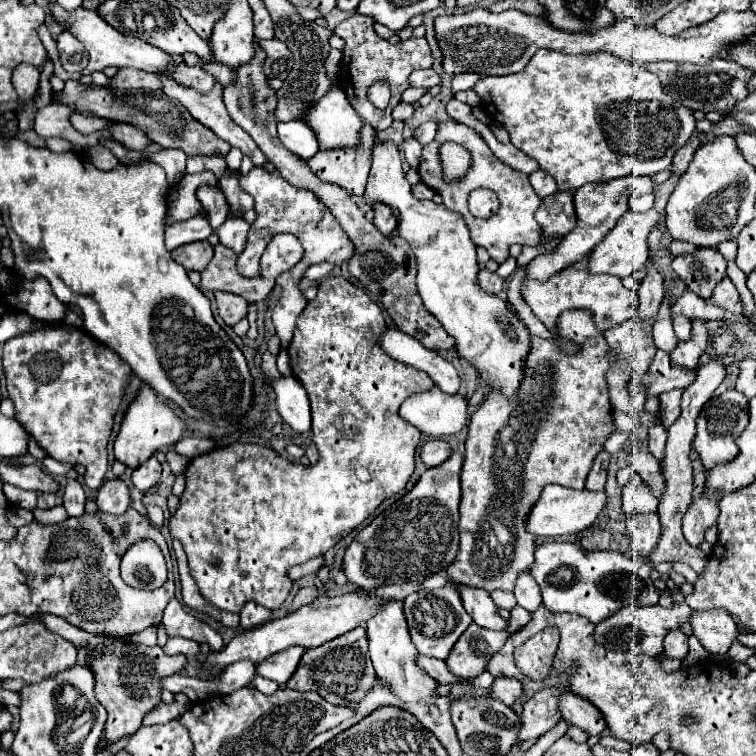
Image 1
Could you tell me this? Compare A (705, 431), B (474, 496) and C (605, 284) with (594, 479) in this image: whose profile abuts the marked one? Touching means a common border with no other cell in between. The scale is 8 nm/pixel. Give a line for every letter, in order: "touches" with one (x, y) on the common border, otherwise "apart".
A: apart
B: touches (591, 467)
C: apart

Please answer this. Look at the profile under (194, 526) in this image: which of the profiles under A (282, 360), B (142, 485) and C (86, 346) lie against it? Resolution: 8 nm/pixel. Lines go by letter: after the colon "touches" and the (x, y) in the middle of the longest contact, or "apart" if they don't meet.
A: touches (289, 361)
B: apart
C: apart

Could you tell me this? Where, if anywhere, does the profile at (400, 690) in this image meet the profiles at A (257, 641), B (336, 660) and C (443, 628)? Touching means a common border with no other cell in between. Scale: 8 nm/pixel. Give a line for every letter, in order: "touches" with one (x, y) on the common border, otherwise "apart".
A: touches (376, 612)
B: touches (369, 653)
C: touches (408, 630)

